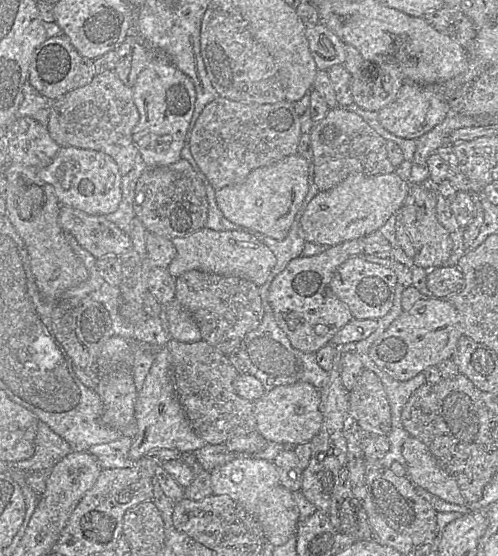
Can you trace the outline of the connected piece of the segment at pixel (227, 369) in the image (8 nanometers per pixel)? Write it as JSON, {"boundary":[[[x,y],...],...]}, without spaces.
{"boundary":[[[172,339],[164,347],[167,347],[171,357],[174,386],[180,404],[198,437],[207,444],[220,445],[257,430],[253,402],[235,392],[233,383],[238,373],[228,356],[204,340],[185,343]]]}

